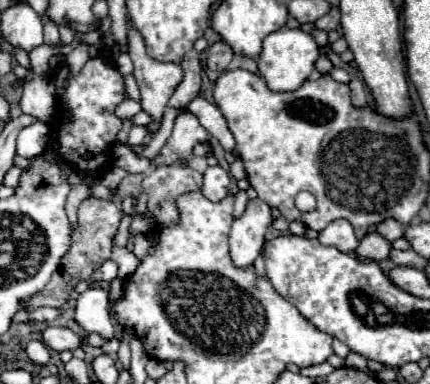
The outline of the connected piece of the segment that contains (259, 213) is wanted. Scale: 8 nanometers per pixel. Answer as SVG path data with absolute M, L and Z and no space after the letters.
M261 198L247 202L245 212L233 220L229 250L235 266L251 266L263 246L263 236L271 226L271 206Z

